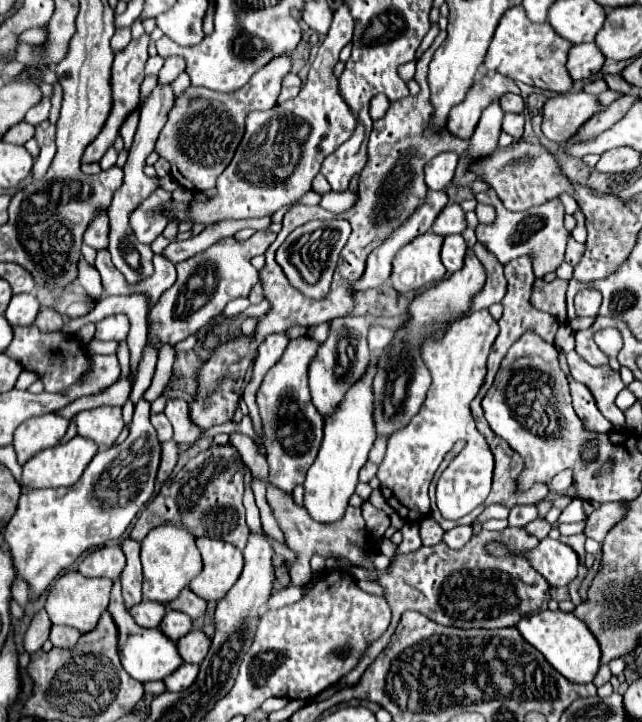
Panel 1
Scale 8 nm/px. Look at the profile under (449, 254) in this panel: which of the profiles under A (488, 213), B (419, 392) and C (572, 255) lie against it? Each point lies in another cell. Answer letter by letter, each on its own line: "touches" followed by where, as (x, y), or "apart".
A: apart
B: touches (465, 254)
C: apart

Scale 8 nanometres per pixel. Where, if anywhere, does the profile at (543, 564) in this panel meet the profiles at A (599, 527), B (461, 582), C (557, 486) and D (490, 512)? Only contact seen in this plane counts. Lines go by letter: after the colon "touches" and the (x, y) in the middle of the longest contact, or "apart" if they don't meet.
A: apart
B: touches (534, 567)
C: apart
D: apart

